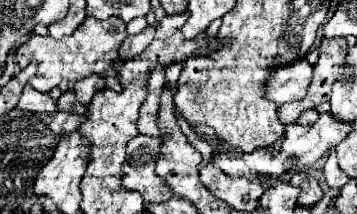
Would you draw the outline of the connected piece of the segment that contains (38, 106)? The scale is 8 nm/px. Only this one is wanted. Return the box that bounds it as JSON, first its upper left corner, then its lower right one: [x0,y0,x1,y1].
[17,85,59,113]

